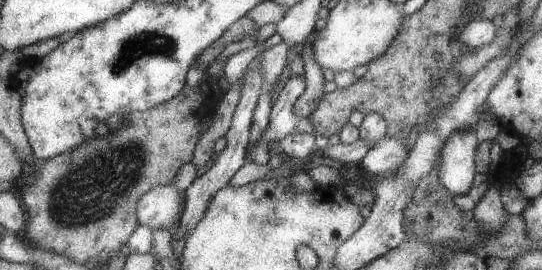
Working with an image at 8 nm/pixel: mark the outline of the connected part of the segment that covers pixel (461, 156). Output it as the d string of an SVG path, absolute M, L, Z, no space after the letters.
M467 127L465 131L455 131L447 139L443 149L441 181L455 195L467 195L473 189L473 179L477 175L477 129Z

